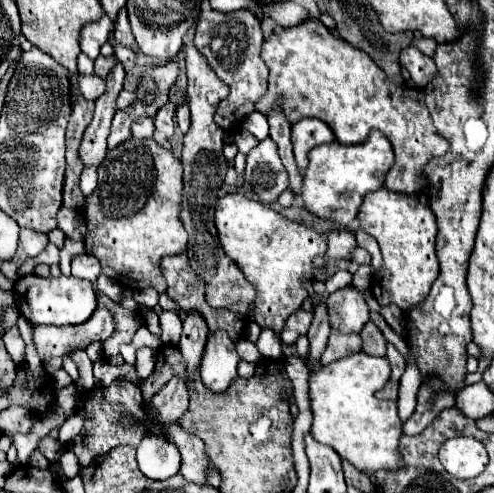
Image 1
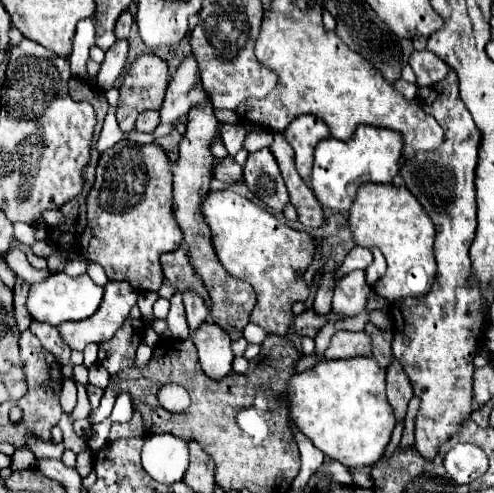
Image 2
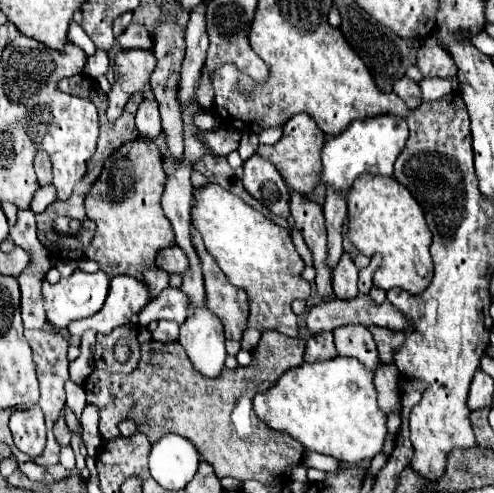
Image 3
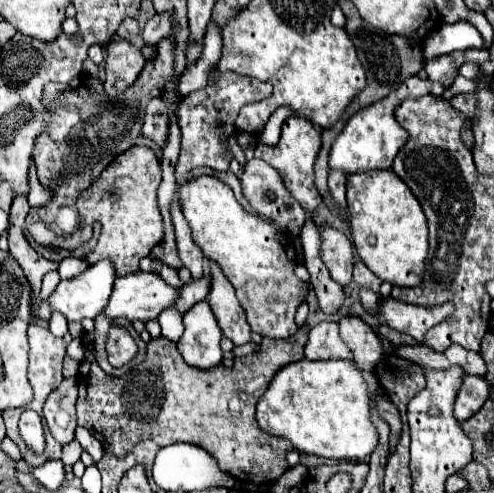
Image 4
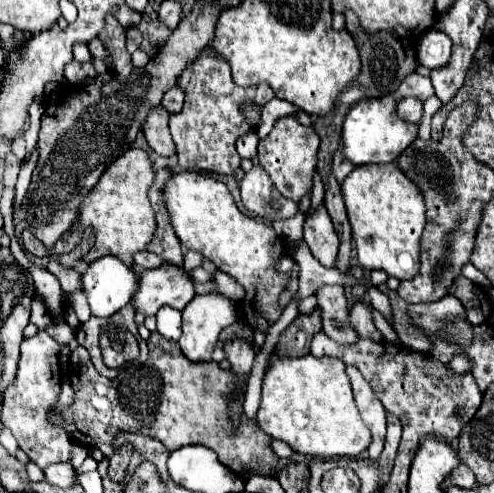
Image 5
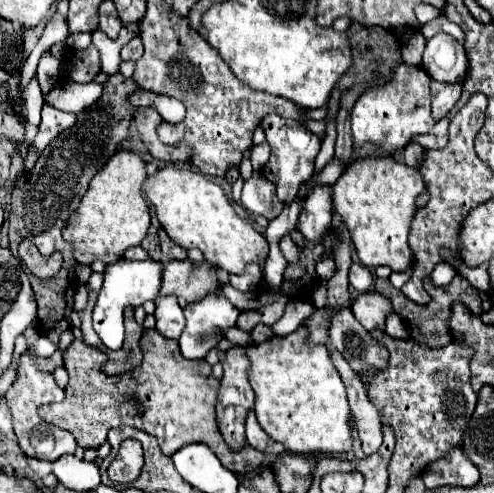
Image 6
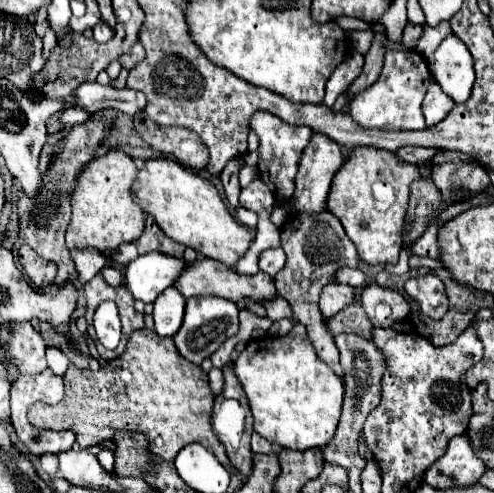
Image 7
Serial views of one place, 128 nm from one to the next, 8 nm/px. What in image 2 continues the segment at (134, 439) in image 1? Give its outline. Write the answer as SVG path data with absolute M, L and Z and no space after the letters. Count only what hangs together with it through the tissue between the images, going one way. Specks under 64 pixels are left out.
M134 410L132 414L132 420L126 422L126 424L120 424L120 422L114 422L110 426L110 434L108 434L108 442L116 440L116 438L140 438L144 436L144 424L142 424L142 414L138 410Z

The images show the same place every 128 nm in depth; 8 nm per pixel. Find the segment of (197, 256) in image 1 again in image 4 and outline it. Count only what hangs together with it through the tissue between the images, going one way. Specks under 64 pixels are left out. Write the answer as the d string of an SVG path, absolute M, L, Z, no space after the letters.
M210 260L210 294L208 304L218 320L218 326L226 338L230 338L236 346L250 342L250 326L246 322L244 308L234 294L232 284L220 272L220 266Z

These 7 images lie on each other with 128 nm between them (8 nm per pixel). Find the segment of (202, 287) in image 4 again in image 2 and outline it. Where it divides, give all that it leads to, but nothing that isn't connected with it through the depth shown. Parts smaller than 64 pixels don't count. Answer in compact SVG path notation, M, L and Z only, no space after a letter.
M174 294L170 298L170 314L168 314L168 328L176 340L186 340L188 326L186 326L186 314L184 314L184 304L182 304L182 294Z

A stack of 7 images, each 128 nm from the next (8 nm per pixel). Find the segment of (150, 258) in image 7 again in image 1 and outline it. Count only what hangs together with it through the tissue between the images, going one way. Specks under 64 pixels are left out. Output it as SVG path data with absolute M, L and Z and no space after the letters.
M29 274L21 277L15 284L15 290L22 290L20 313L30 324L52 324L52 326L68 326L86 322L96 310L96 294L94 286L82 278L40 278Z

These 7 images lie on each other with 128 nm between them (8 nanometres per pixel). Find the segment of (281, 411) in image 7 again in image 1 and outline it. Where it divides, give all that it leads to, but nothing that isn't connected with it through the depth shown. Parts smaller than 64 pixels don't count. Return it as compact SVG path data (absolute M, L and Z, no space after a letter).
M366 352L350 354L328 366L322 366L310 380L310 404L314 412L312 436L332 446L340 458L346 458L358 470L370 474L378 470L398 472L404 468L400 454L402 420L398 418L398 402L376 398L390 378L390 362L386 356L370 356Z

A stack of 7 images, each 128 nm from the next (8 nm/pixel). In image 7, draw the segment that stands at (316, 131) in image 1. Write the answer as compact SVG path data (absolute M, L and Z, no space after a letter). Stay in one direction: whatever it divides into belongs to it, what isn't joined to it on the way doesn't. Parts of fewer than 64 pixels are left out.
M256 112L256 116L252 118L252 130L260 138L258 178L264 180L264 184L268 184L268 188L272 190L272 194L278 202L288 202L294 194L294 178L296 178L298 166L300 166L302 152L312 138L312 130L304 128L304 126L284 124L284 120L280 120L278 116L272 116L270 112Z

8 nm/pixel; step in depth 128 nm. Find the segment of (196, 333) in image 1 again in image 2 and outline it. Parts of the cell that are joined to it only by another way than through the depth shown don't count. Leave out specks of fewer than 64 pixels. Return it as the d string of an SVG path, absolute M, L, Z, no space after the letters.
M184 292L184 306L186 306L186 316L188 316L188 328L190 332L198 330L200 324L204 324L206 320L206 306L204 300L200 300L200 296L196 296L196 292Z

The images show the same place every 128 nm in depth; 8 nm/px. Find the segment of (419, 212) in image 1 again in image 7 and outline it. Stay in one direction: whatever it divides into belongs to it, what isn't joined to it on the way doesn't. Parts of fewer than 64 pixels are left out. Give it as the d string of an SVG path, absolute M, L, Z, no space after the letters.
M368 146L354 148L350 158L336 172L330 194L328 194L328 210L334 216L338 216L348 238L356 244L358 256L364 262L368 264L396 264L398 262L398 256L402 250L402 224L404 224L406 210L408 210L410 184L414 180L420 180L418 166L396 158L388 150L378 150L378 148L368 148Z

